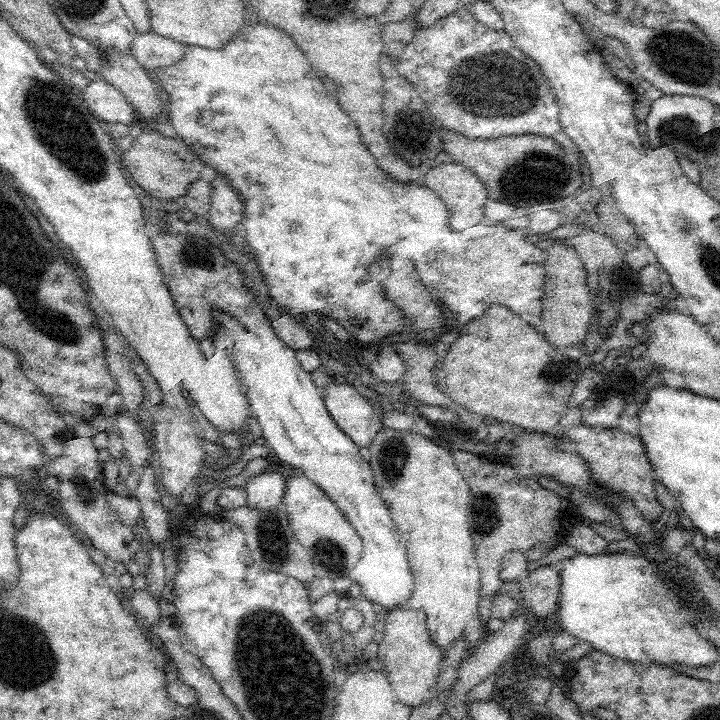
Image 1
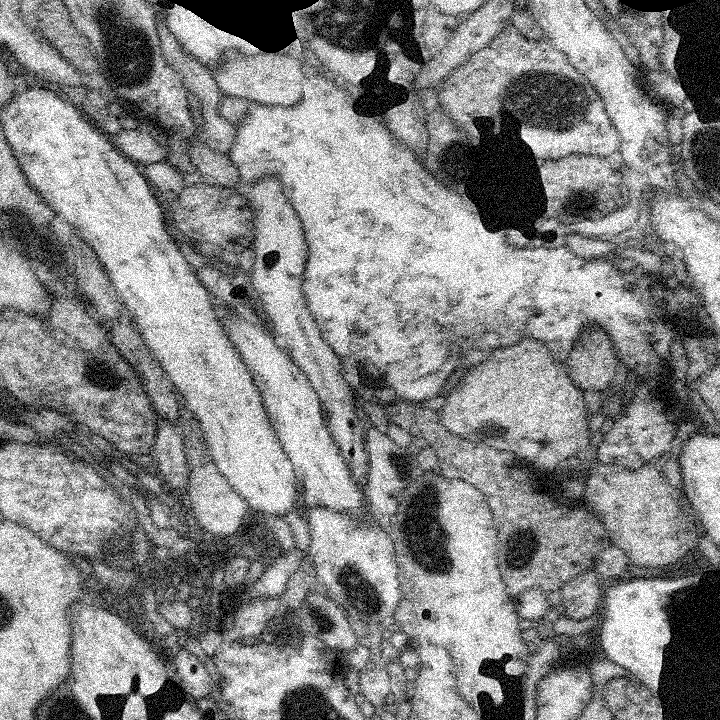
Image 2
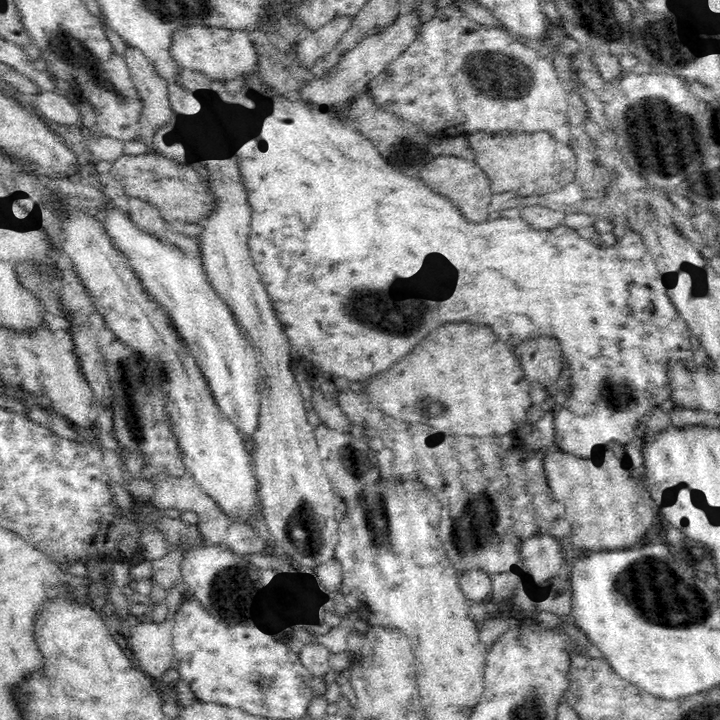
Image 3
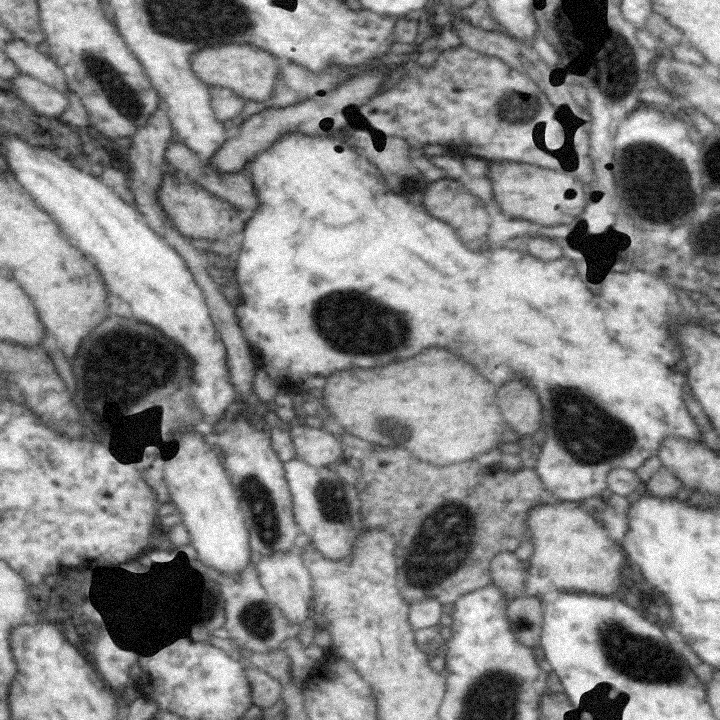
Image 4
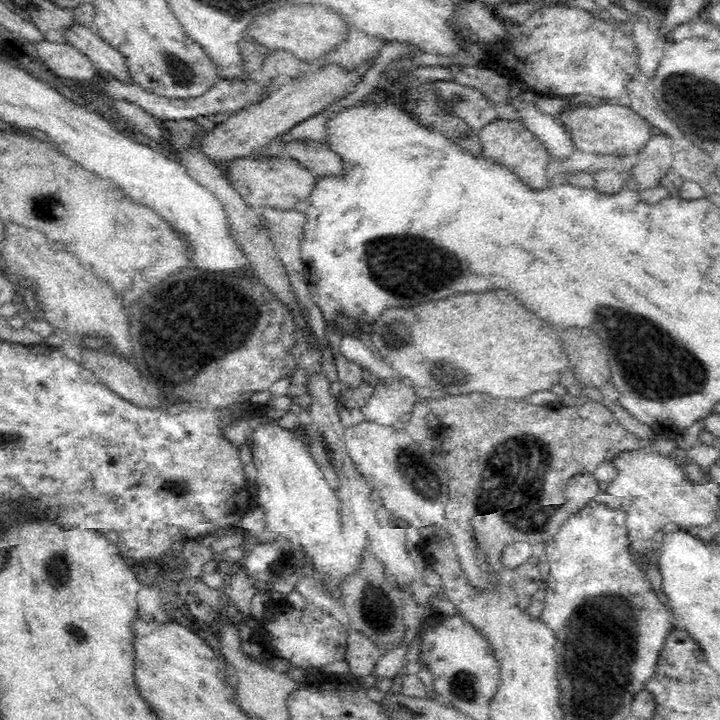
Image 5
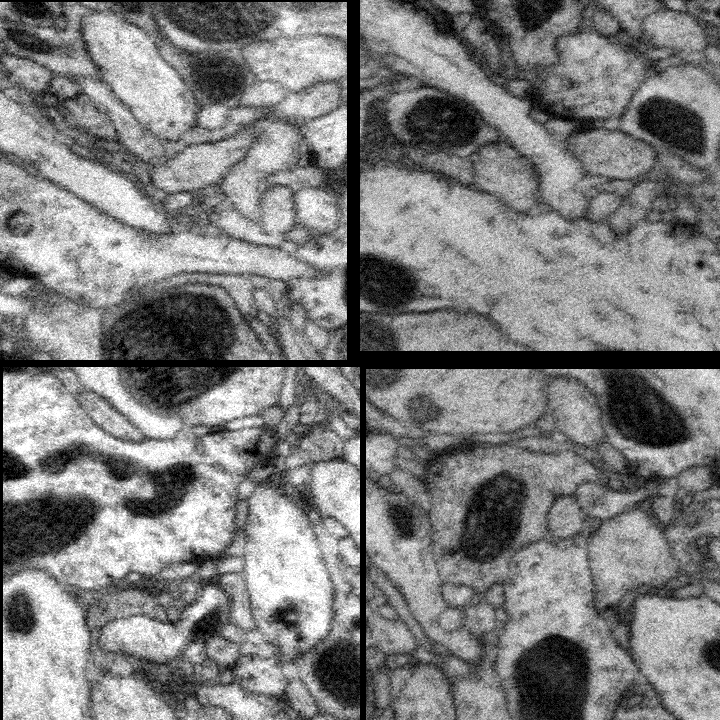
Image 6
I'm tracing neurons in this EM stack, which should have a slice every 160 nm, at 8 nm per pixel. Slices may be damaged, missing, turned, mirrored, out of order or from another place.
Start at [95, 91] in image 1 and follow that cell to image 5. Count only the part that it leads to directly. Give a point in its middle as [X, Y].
[68, 62]

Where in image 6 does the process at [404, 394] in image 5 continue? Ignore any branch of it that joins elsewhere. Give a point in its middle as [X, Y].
[374, 455]

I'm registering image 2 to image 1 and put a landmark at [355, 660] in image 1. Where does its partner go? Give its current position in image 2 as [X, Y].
[391, 715]

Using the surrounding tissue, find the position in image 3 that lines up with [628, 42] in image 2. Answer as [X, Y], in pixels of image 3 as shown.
[563, 17]

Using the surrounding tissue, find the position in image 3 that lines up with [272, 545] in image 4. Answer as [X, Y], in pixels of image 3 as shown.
[308, 532]

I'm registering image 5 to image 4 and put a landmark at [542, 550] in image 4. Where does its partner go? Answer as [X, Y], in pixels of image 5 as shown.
[614, 484]

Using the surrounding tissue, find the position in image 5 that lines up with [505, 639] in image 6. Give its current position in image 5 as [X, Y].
[553, 596]

